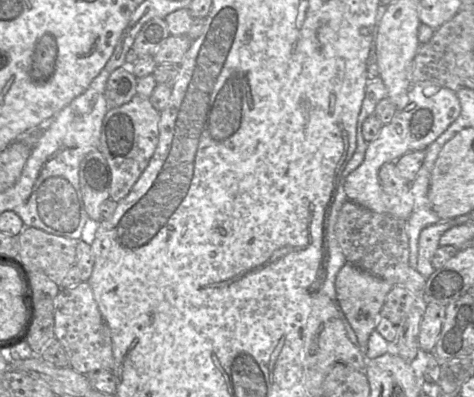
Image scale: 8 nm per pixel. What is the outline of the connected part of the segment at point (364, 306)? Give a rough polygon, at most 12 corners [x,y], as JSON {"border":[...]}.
{"border":[[346,262],[339,305],[366,354],[394,285]]}

